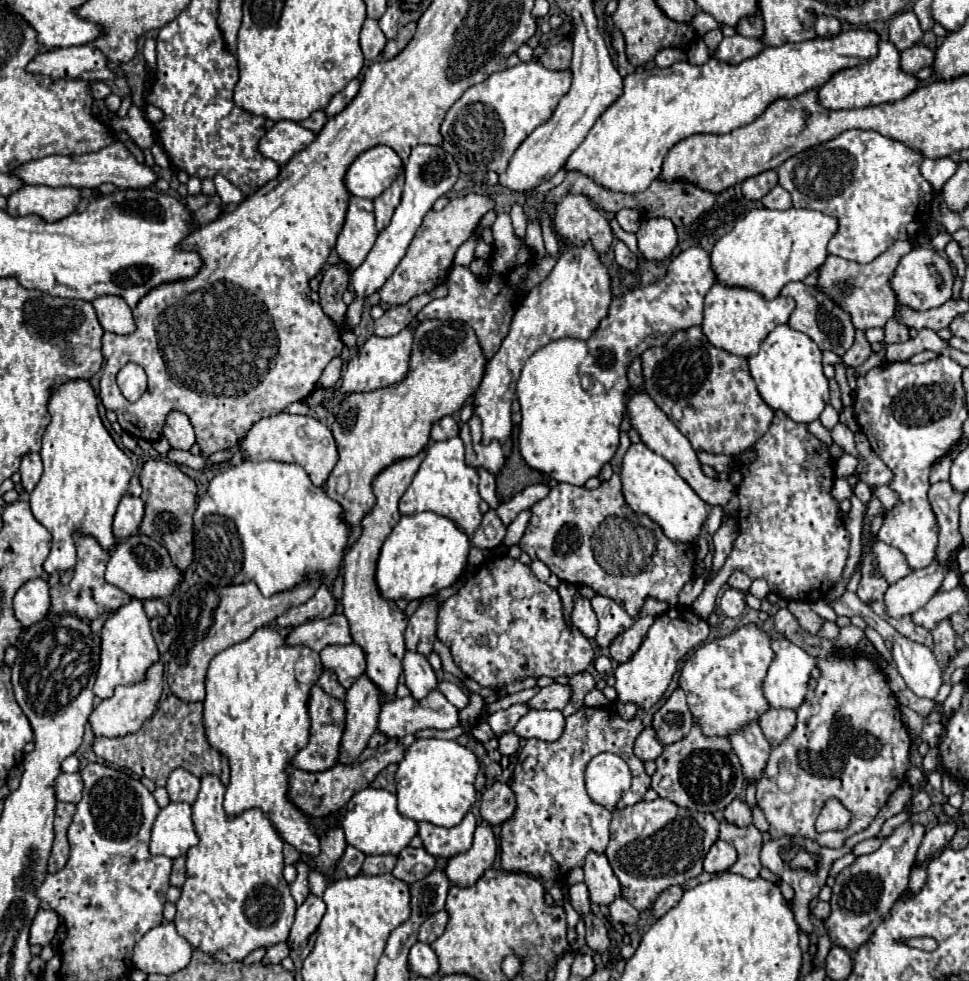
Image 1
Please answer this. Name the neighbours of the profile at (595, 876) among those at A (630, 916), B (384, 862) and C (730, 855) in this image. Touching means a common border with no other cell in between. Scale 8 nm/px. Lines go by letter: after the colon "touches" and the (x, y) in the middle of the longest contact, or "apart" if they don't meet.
A: touches (613, 900)
B: apart
C: apart

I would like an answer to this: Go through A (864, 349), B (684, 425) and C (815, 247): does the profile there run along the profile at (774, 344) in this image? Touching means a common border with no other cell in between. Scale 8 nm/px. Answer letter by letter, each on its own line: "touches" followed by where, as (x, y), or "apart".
A: apart
B: touches (756, 387)
C: apart

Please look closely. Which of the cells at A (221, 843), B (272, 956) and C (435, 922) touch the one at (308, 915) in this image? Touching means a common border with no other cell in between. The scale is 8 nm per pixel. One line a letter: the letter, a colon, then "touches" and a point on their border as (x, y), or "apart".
A: touches (292, 923)
B: touches (289, 946)
C: apart

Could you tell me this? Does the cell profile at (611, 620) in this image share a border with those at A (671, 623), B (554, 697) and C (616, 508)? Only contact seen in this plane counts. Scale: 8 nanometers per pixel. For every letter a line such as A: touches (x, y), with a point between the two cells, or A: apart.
A: apart
B: apart
C: touches (617, 603)

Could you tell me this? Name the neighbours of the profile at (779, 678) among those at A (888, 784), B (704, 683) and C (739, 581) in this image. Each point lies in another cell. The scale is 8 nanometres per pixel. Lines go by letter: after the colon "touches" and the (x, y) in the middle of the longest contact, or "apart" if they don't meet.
A: touches (800, 646)
B: touches (767, 672)
C: apart

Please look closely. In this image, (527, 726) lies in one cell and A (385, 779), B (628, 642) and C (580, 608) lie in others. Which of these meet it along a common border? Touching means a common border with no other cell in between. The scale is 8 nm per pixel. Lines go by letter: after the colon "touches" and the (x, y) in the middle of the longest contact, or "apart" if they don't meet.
A: apart
B: apart
C: apart

